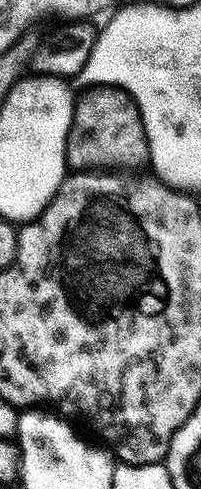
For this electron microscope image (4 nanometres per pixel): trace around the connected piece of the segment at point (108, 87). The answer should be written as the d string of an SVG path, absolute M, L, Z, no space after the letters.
M97 84L87 86L83 93L78 93L75 108L71 112L71 129L67 132L67 168L81 172L92 170L110 170L119 174L123 168L148 167L151 159L149 142L145 134L143 119L139 113L139 103L123 88L116 88L114 84Z

